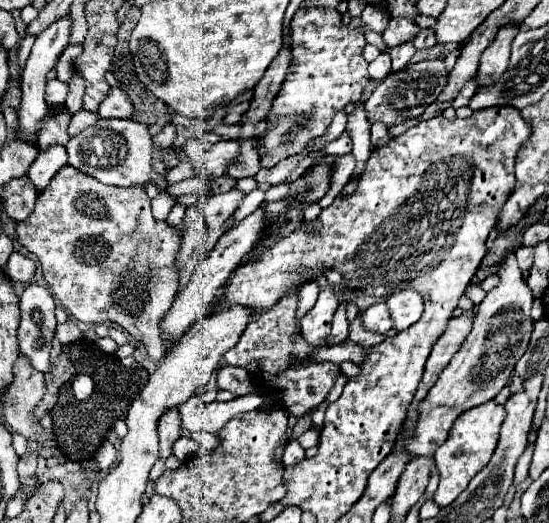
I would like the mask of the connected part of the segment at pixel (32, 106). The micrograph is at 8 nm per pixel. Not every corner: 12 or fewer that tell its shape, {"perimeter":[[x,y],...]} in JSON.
{"perimeter":[[71,16],[45,28],[21,76],[21,140],[37,140],[47,72],[69,46]]}

